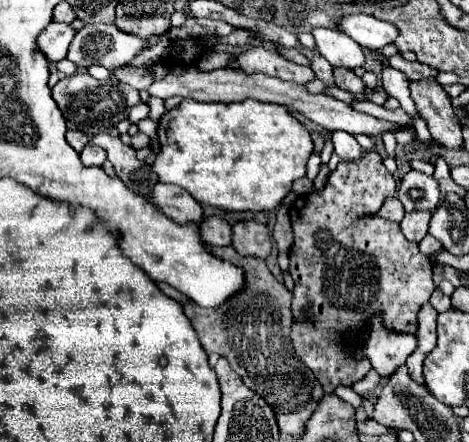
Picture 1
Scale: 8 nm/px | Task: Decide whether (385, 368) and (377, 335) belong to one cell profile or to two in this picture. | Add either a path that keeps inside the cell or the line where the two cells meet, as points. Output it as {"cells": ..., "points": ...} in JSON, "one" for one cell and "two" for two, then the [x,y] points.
{"cells":"one","points":[[380,351]]}

